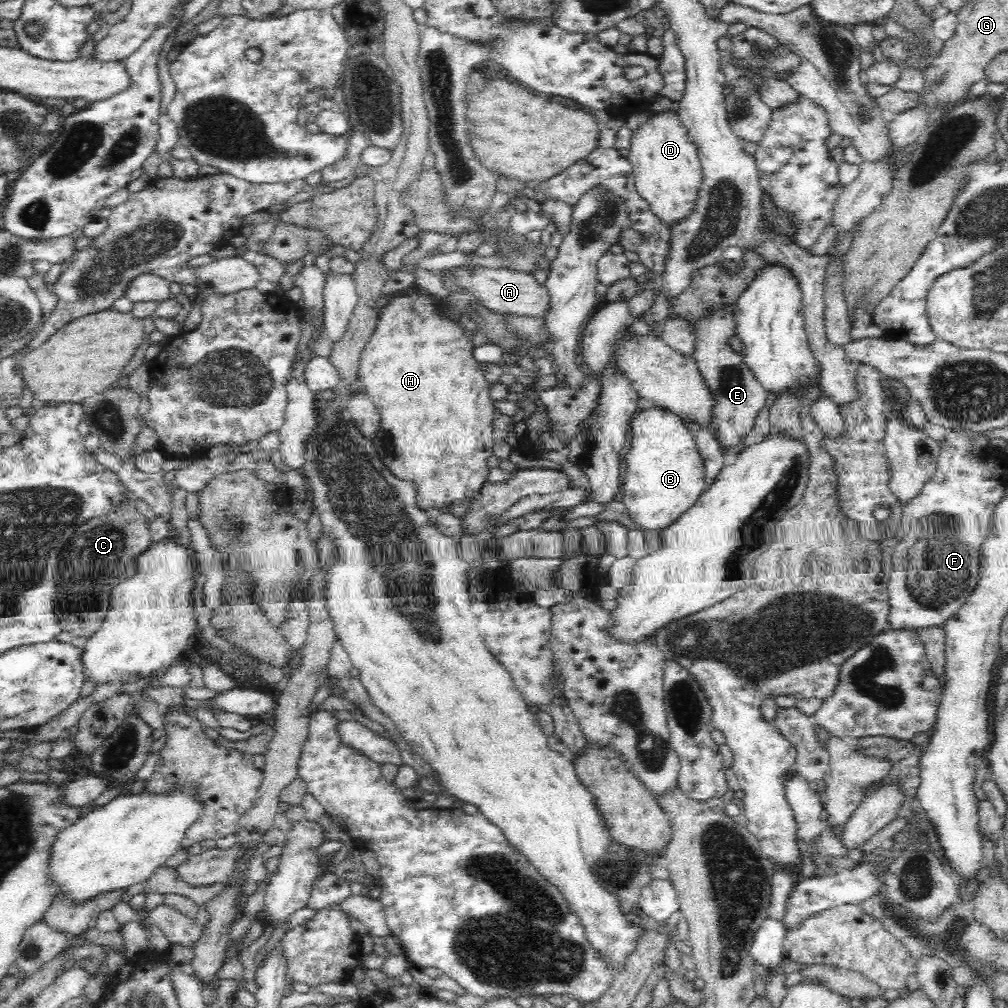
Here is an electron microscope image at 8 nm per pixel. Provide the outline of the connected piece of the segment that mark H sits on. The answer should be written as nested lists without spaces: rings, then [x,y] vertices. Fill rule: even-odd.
[[[406,294],[406,296],[398,296],[390,302],[386,303],[386,308],[382,308],[382,314],[378,316],[378,322],[372,336],[368,338],[366,346],[362,349],[360,354],[360,360],[358,362],[358,376],[359,382],[368,395],[368,398],[376,405],[378,412],[382,418],[382,428],[378,431],[376,438],[373,440],[376,448],[376,454],[378,458],[386,464],[386,468],[395,474],[398,478],[404,480],[411,480],[416,487],[416,500],[419,503],[419,507],[422,510],[426,510],[431,513],[437,513],[440,508],[446,508],[450,506],[452,502],[458,502],[458,500],[464,500],[464,498],[472,498],[479,494],[482,485],[488,481],[488,474],[490,467],[486,464],[488,458],[492,456],[492,446],[495,443],[498,434],[493,430],[494,419],[494,401],[490,397],[490,388],[488,387],[488,381],[485,379],[485,375],[482,374],[478,361],[472,356],[472,338],[476,332],[475,328],[470,326],[463,320],[454,322],[450,320],[448,316],[442,314],[442,310],[434,304],[432,298],[422,294]],[[464,324],[468,326],[468,332],[466,327],[464,330],[460,328],[460,325]]]

